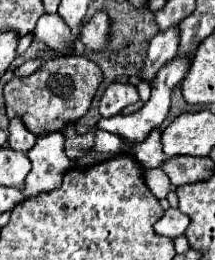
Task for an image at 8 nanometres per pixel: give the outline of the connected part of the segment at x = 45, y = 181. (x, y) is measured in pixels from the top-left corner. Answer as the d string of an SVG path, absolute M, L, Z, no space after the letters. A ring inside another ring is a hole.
M60 131L38 135L26 155L32 161L32 171L22 189L26 199L58 187L62 175L74 165L74 161L64 155L64 135Z

